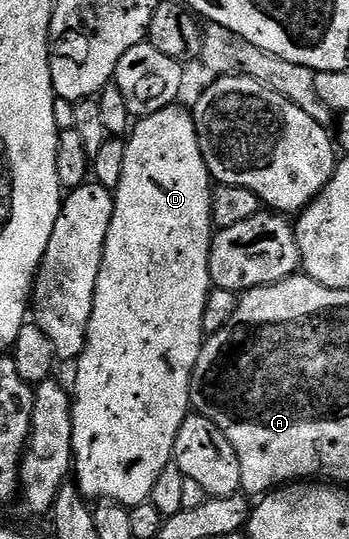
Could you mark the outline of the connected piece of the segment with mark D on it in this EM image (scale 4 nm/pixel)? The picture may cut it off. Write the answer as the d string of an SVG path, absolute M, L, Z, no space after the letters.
M176 103L157 111L153 115L136 120L129 136L126 138L125 171L121 175L121 183L113 190L115 210L109 227L109 235L105 239L105 255L101 259L101 271L97 275L97 291L93 299L93 315L89 319L89 331L83 353L77 358L75 369L75 389L71 399L73 415L73 481L78 485L83 496L99 501L116 501L119 505L134 507L150 502L153 483L157 483L157 475L172 464L175 456L175 440L177 431L181 431L181 423L192 412L191 403L191 368L197 363L197 355L201 355L201 347L205 340L203 320L205 319L205 303L213 288L209 275L209 251L213 236L211 219L211 198L213 196L213 178L205 167L205 159L201 155L199 140L195 134L195 118L190 108L182 109Z

